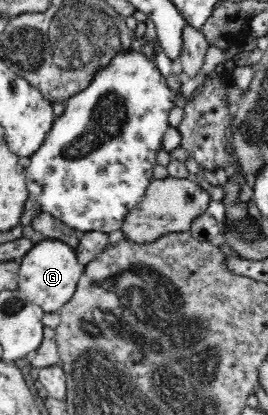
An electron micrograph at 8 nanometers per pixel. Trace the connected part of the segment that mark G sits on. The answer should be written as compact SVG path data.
M45 238L34 244L22 257L17 288L26 298L42 307L45 313L56 312L72 298L84 269L84 265L78 262L72 245L64 241Z

